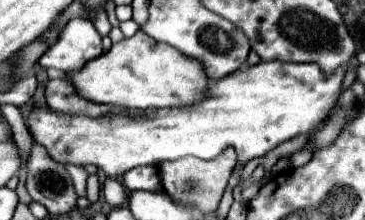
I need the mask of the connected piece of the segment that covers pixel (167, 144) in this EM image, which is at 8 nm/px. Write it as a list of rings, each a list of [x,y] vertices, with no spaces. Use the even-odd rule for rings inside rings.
[[[261,61],[209,83],[203,99],[187,107],[125,111],[97,119],[33,107],[27,127],[33,143],[43,145],[57,163],[95,165],[115,179],[139,165],[159,165],[187,155],[215,159],[227,147],[237,151],[241,165],[249,159],[263,157],[283,141],[309,133],[317,121],[325,119],[341,95],[343,75],[345,67],[325,77],[315,63]]]

